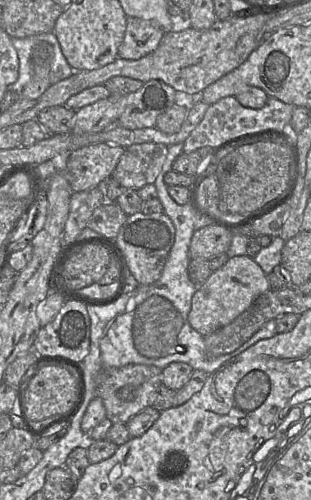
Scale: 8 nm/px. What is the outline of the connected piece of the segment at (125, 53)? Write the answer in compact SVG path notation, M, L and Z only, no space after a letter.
M128 17L118 58L138 60L152 53L159 46L164 34L165 32L151 21Z

